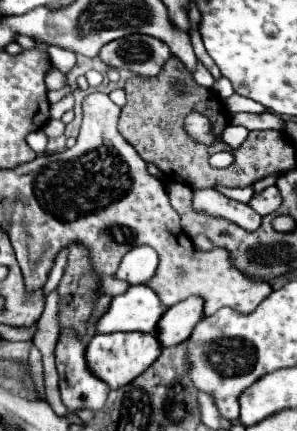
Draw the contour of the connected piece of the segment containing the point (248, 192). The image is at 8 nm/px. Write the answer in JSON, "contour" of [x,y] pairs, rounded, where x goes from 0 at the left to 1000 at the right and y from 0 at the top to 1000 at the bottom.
{"contour":[[[714,432],[727,445],[741,445],[747,455],[774,459],[774,464],[808,464],[808,469],[842,469],[848,459],[848,432],[835,436],[761,436],[761,432]]]}

